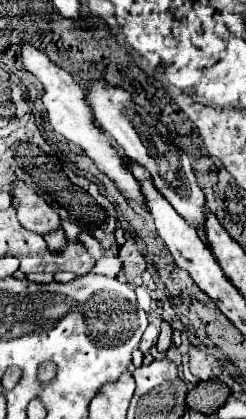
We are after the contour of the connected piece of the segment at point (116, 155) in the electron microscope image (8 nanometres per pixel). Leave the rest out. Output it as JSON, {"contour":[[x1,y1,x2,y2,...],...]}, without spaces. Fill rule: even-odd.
{"contour":[[25,44,21,48,21,54,23,54,23,68,29,70,33,76,37,76,39,82,43,82,43,86,47,86,47,90,43,94,43,104,47,108,51,126,59,134,63,134,69,142,81,146,85,150,85,154,97,164,97,168,117,186,117,190,121,194,125,194,125,198,129,198,129,202,141,214,145,214,145,198,141,198,141,184,137,182,137,178,133,178,133,174,129,174,129,162,125,162,125,154,121,154,121,148,115,146,115,142,109,138,109,134,105,134,101,130,101,126,97,126,97,122,93,118,93,110,89,110,87,102,83,102,85,88,81,88,69,72,65,72,63,68,53,64,41,50]]}

